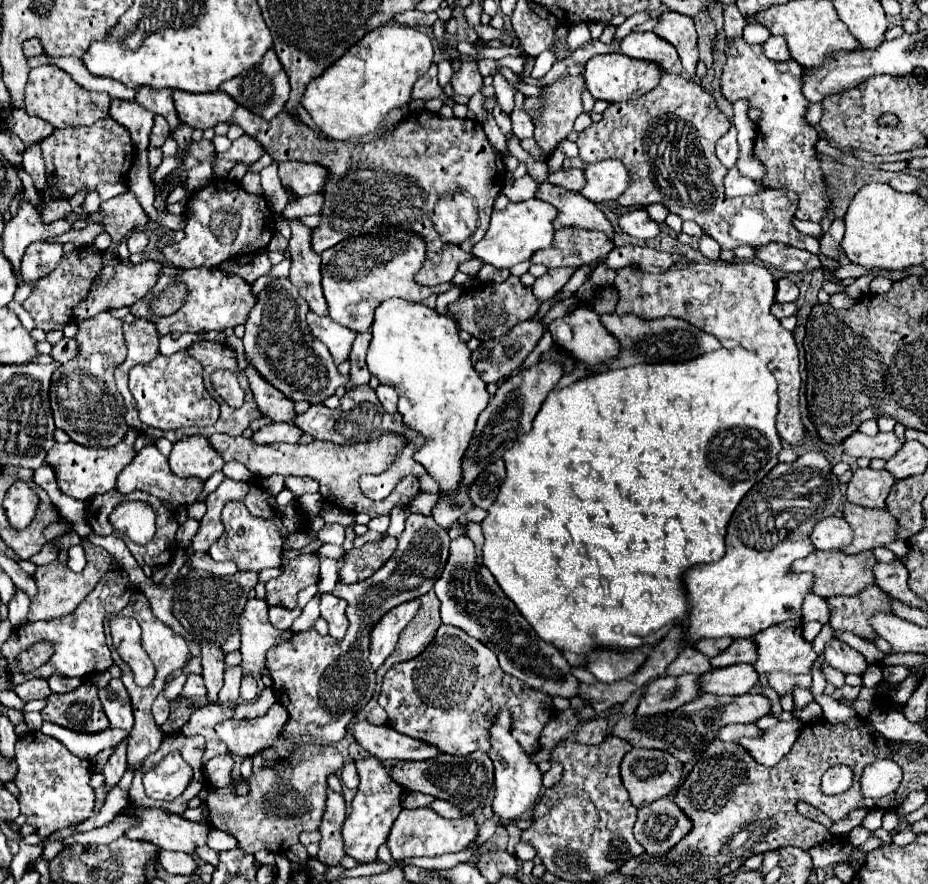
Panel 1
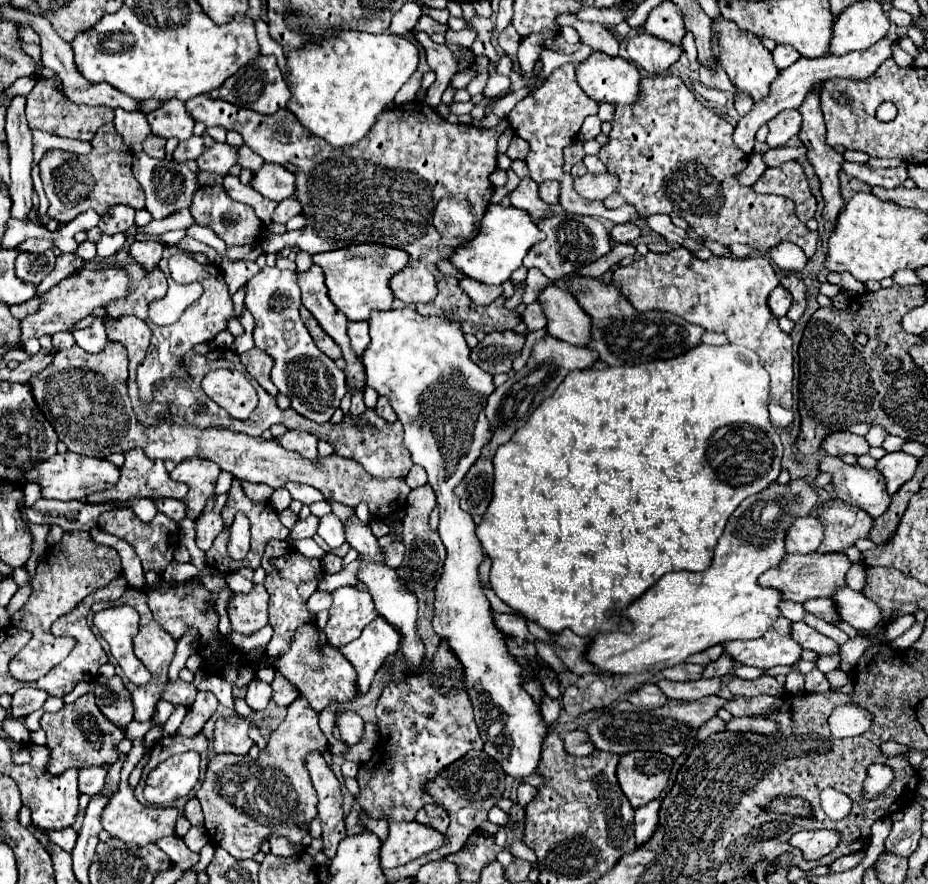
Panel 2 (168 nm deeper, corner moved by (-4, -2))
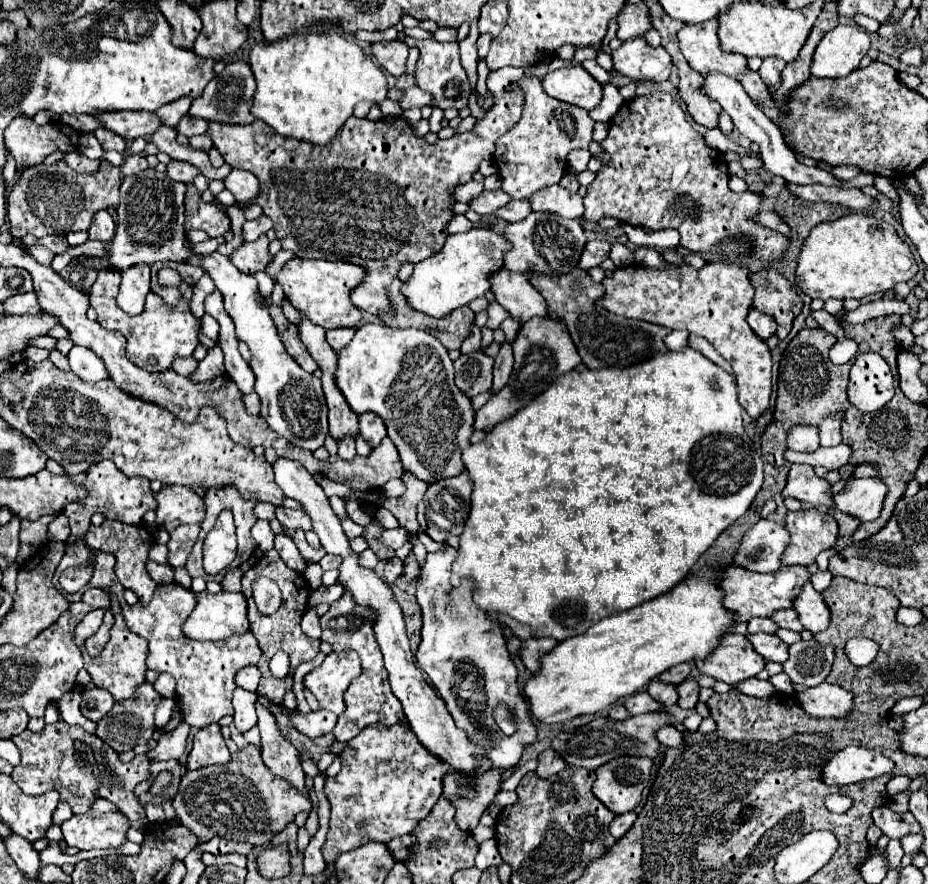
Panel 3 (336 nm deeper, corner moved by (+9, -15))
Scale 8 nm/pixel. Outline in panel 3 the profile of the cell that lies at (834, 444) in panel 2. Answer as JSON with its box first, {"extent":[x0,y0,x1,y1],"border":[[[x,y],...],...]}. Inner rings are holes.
{"extent":[787,427,819,453],"border":[[[793,427],[787,437],[787,447],[799,453],[813,453],[819,449],[817,427]]]}

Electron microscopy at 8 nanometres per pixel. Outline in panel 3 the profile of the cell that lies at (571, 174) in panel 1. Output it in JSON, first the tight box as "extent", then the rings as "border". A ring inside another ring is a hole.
{"extent":[497,199,531,223],"border":[[[525,199],[525,201],[509,201],[507,207],[505,207],[505,209],[499,209],[497,213],[499,213],[497,217],[513,223],[513,221],[525,219],[525,217],[531,213],[531,205],[529,205],[527,199]]]}

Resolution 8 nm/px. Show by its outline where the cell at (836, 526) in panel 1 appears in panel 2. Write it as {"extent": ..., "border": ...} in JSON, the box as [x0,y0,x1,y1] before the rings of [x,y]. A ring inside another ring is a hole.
{"extent":[784,514,824,554],"border":[[[808,514],[802,518],[794,518],[792,524],[786,528],[784,550],[788,554],[810,554],[820,544],[820,538],[824,538],[824,528],[820,526],[820,520],[816,516]]]}

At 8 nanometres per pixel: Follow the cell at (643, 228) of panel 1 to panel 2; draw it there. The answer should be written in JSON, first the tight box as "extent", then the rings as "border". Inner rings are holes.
{"extent":[610,222,640,244],"border":[[[628,222],[628,224],[616,224],[610,230],[610,240],[614,244],[632,244],[638,236],[640,236],[640,228],[634,226],[632,222]]]}

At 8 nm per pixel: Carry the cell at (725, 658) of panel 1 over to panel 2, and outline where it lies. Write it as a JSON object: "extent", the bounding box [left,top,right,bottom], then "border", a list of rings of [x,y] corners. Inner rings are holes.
{"extent":[702,654,732,678],"border":[[[726,654],[720,656],[716,662],[710,662],[704,672],[702,672],[702,678],[722,678],[726,674],[730,674],[732,670],[732,658],[728,658]]]}

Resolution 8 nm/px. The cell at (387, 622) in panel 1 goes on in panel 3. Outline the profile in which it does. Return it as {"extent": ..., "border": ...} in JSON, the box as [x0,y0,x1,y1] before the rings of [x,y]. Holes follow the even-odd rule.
{"extent":[305,651,361,715],"border":[[[331,651],[325,661],[305,675],[305,687],[319,699],[321,709],[327,709],[335,715],[341,715],[345,709],[343,693],[351,685],[351,679],[361,675],[361,659],[355,651],[337,653]]]}

